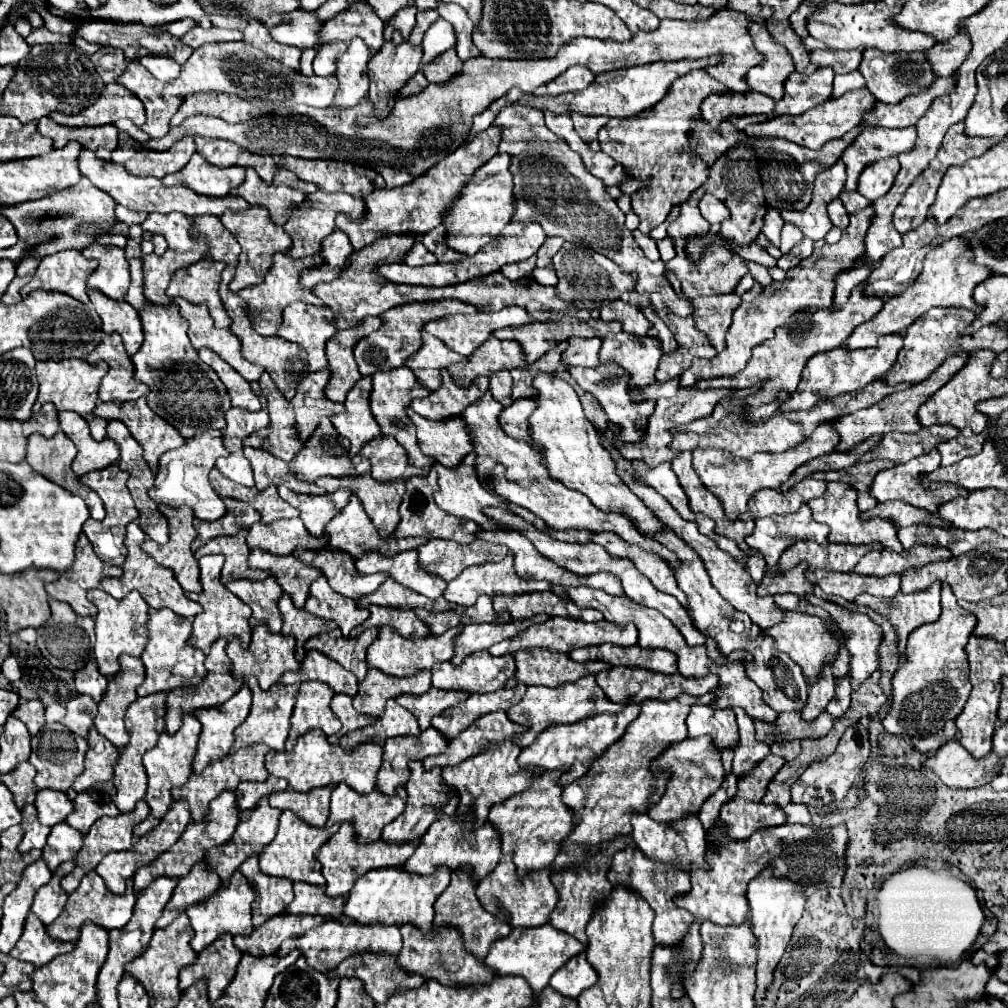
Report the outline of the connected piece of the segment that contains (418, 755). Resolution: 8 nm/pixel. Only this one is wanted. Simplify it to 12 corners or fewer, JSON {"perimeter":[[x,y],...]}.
{"perimeter":[[434,727],[392,737],[384,745],[376,789],[396,795],[410,779],[410,761],[444,753]]}

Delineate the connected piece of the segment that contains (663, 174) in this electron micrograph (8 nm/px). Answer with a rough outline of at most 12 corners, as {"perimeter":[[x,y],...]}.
{"perimeter":[[706,71],[676,79],[644,115],[600,129],[606,153],[644,187],[644,235],[708,179],[688,123],[728,89]]}

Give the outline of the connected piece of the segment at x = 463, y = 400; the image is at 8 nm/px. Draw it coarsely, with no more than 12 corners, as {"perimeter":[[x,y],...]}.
{"perimeter":[[442,375],[440,389],[410,407],[424,419],[440,421],[488,391],[488,377],[460,389]]}

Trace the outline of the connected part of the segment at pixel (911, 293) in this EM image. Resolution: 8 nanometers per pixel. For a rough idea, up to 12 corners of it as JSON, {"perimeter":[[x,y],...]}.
{"perimeter":[[962,237],[926,255],[924,269],[852,331],[846,349],[876,347],[934,307],[980,313],[986,277]]}

